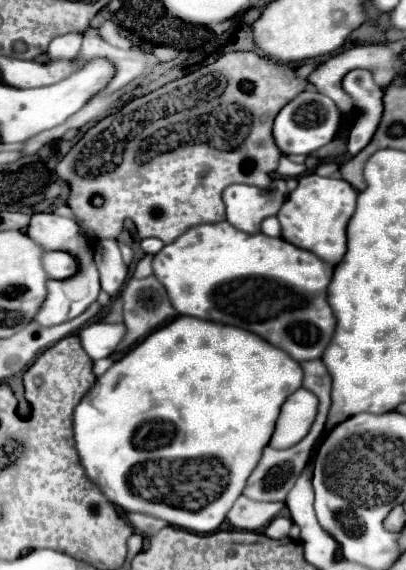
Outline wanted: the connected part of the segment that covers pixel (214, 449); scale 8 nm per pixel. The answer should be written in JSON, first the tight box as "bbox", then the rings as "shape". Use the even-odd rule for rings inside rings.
{"bbox":[73,316,301,534],"shape":[[[177,316],[173,322],[151,332],[141,344],[137,344],[131,352],[127,352],[121,360],[117,360],[103,376],[95,380],[91,390],[81,398],[81,402],[73,410],[73,440],[79,454],[79,462],[85,468],[89,480],[93,480],[109,502],[123,508],[125,512],[139,512],[147,516],[157,516],[171,526],[179,526],[197,534],[209,534],[219,528],[225,514],[231,510],[231,504],[241,494],[247,476],[259,462],[267,440],[271,438],[275,420],[279,416],[279,408],[283,400],[301,388],[301,368],[299,362],[291,360],[291,356],[279,352],[279,348],[271,348],[265,340],[251,332],[243,332],[241,328],[227,328],[227,324],[211,324],[205,320],[195,320],[189,316]]]}

